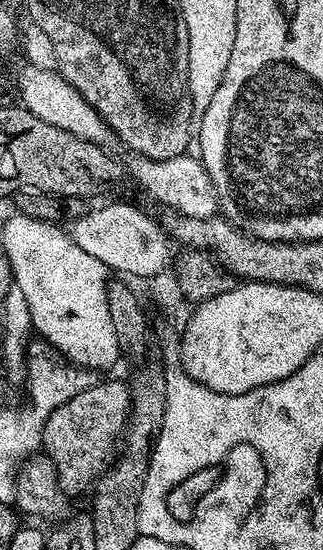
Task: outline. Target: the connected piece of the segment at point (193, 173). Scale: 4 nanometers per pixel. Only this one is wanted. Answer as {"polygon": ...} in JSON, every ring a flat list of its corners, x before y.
{"polygon":[[132,155,129,158,129,161,126,161,126,169,130,177,133,177,158,204,165,205,163,207,165,210,181,213,194,219,217,216,216,192,212,186,210,175,200,162,199,156,185,155,161,161,139,155]]}

